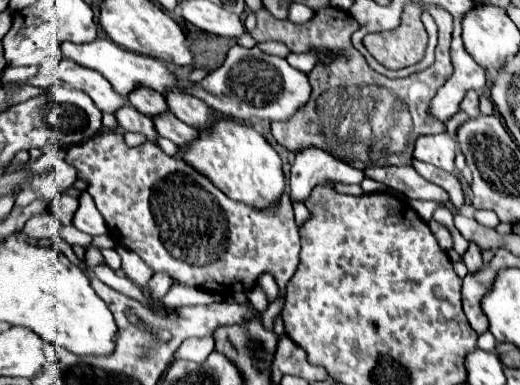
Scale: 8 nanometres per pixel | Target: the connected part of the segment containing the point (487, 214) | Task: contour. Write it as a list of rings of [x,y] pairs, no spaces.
[[[477,210],[475,212],[475,219],[480,224],[493,228],[500,223],[497,215],[491,210]]]

